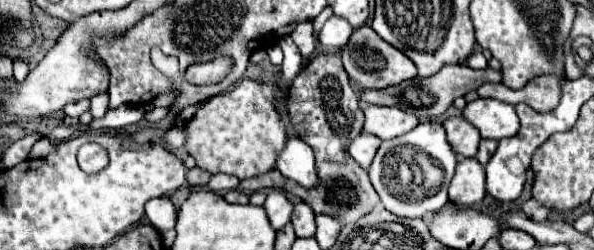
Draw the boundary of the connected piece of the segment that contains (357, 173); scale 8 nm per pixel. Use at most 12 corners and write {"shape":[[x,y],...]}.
{"shape":[[318,51],[286,97],[316,155],[304,189],[264,173],[240,191],[282,189],[344,225],[380,197],[350,157],[364,113],[340,53]]}

